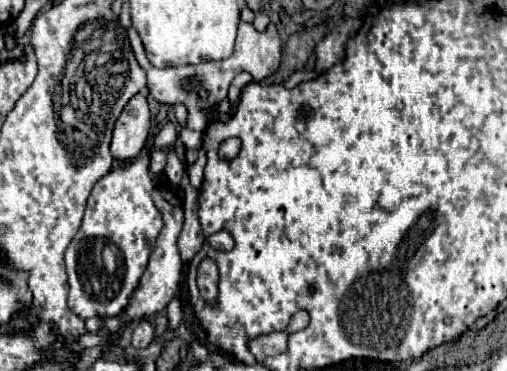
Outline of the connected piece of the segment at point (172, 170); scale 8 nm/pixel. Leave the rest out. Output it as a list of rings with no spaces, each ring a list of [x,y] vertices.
[[[170,149],[170,151],[166,153],[166,157],[168,157],[168,163],[166,163],[166,167],[164,167],[164,173],[166,173],[169,183],[177,186],[180,184],[180,179],[182,179],[184,175],[184,164],[176,153],[174,153],[174,149]]]

